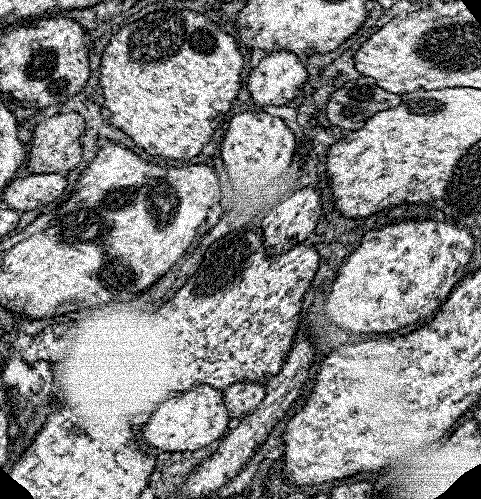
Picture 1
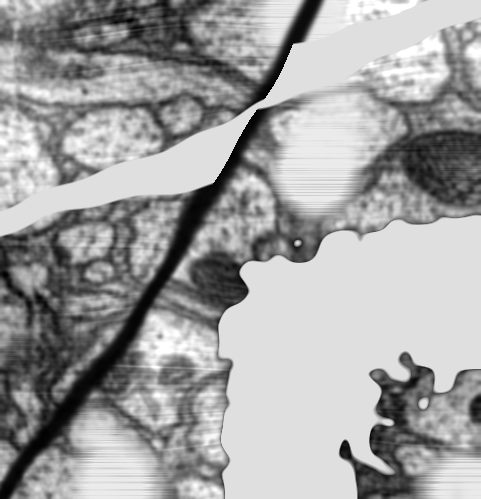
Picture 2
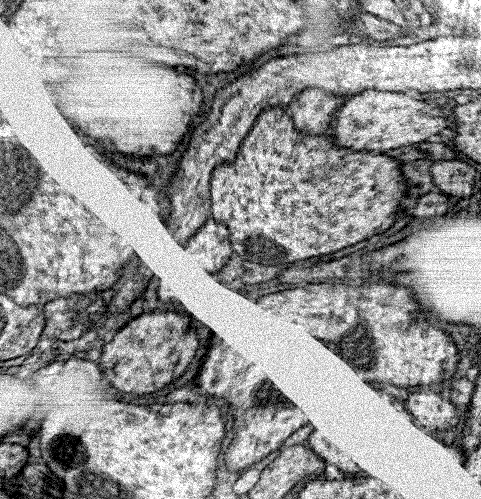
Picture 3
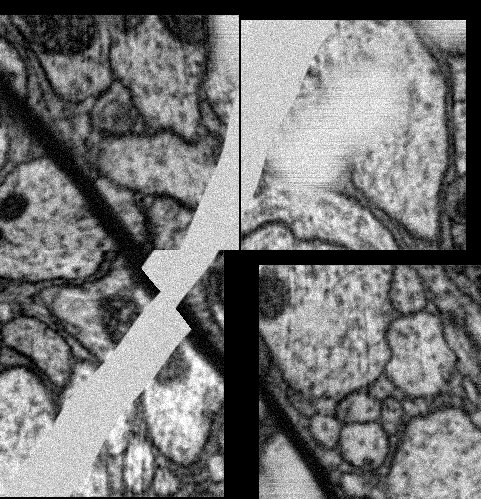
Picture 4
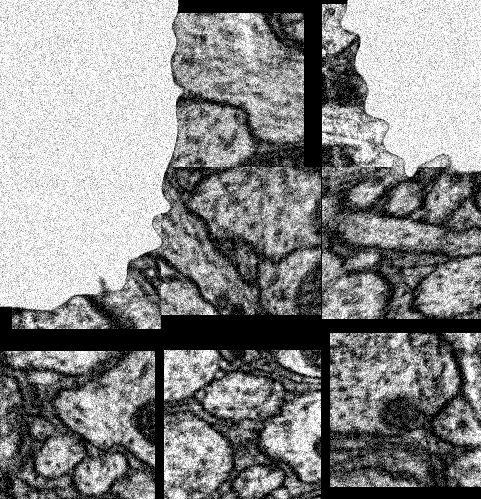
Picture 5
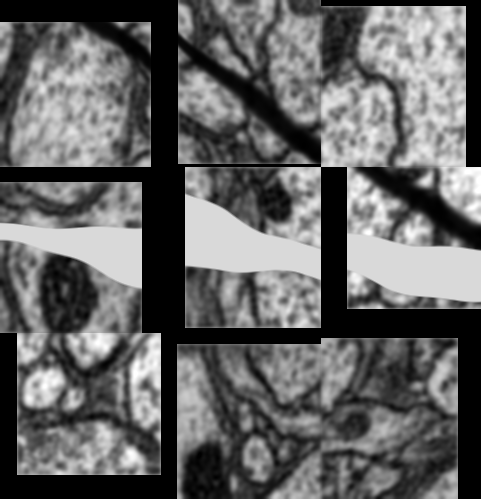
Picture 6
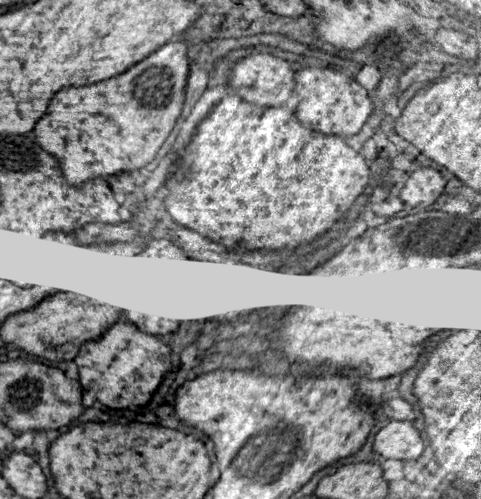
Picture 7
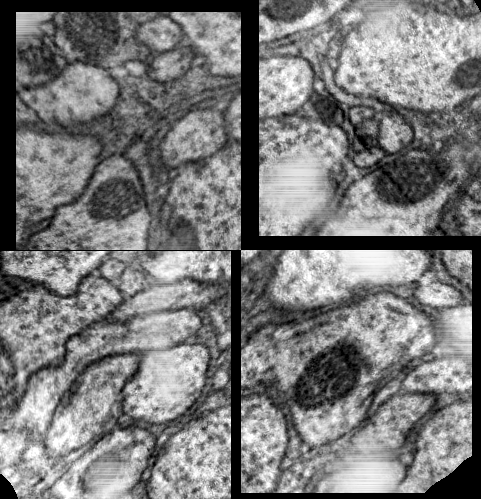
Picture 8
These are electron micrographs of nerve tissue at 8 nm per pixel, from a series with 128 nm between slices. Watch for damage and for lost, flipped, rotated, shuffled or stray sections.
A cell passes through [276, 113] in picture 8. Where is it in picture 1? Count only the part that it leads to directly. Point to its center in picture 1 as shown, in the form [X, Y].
[188, 421]

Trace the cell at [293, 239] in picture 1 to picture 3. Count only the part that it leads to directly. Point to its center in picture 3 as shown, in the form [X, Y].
[211, 248]

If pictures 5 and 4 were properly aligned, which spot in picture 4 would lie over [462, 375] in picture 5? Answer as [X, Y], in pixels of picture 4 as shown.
[246, 224]

